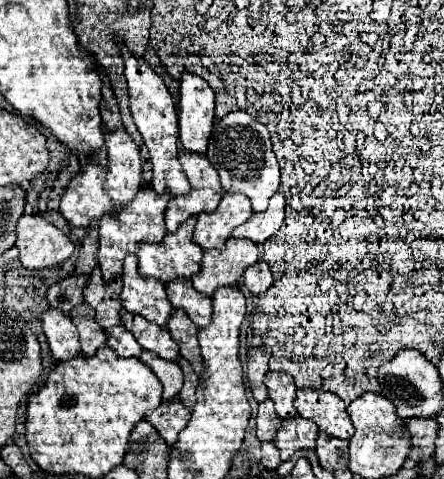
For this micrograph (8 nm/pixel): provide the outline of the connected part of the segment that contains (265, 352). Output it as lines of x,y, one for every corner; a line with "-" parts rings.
256,347
248,351
248,383
252,389
252,395
258,403
262,403
268,397
268,389
264,385
264,373
268,371
268,359
272,351
268,347

